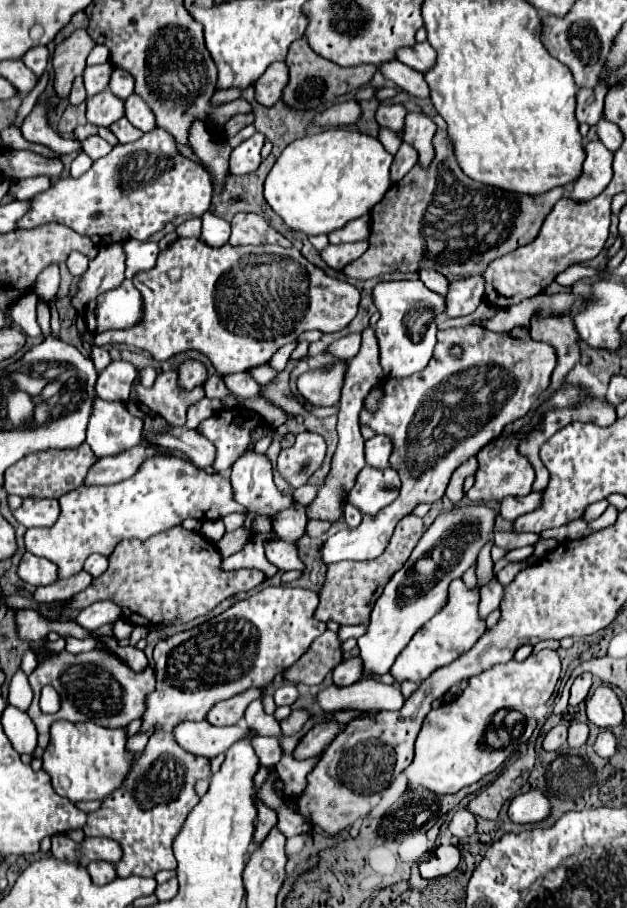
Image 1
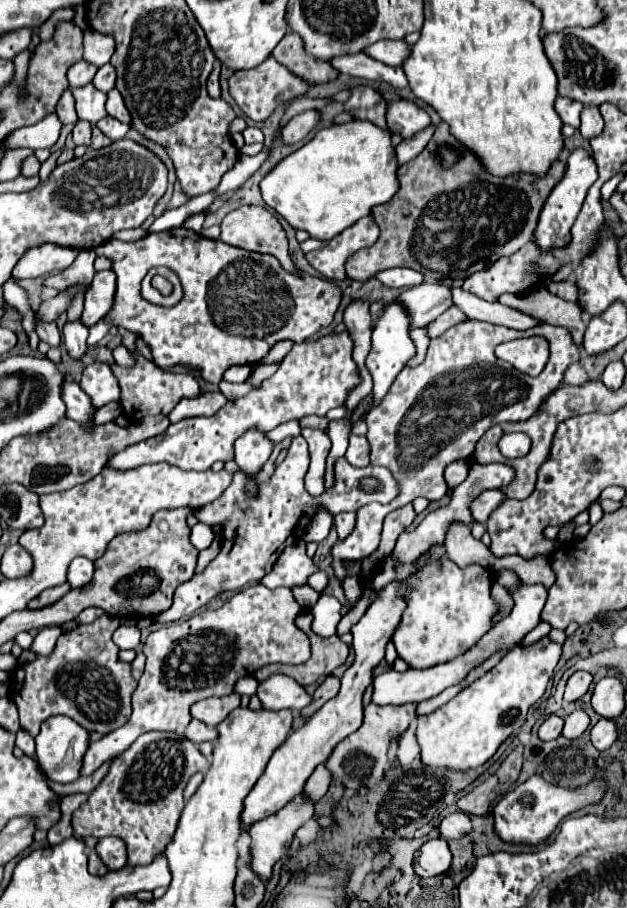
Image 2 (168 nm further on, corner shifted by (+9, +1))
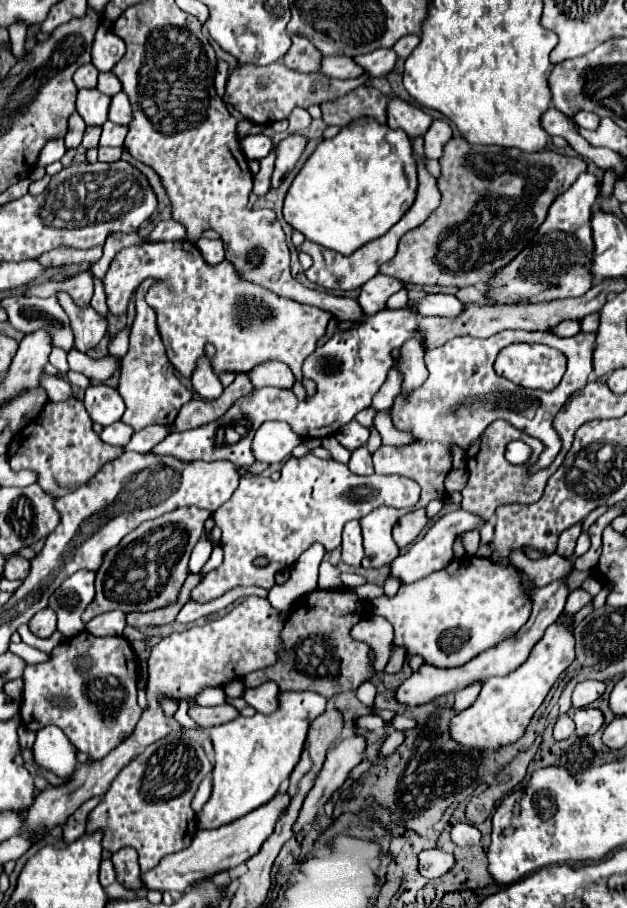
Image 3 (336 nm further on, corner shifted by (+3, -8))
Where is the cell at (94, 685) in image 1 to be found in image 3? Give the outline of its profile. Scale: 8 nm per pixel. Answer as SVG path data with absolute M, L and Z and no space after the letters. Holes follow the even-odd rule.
M81 631L79 635L71 637L71 639L65 639L61 645L57 645L51 653L49 653L49 659L45 663L35 663L35 665L27 665L25 667L25 673L23 673L23 683L25 683L25 689L23 689L23 705L21 705L21 719L23 719L23 725L29 729L29 731L39 731L47 725L57 725L65 735L67 739L83 753L89 755L89 759L103 759L109 751L113 751L119 743L123 743L135 729L137 721L141 719L141 713L143 709L139 707L137 703L137 671L139 671L139 661L137 661L137 653L133 651L131 643L125 641L123 637L95 637L91 635L89 631Z

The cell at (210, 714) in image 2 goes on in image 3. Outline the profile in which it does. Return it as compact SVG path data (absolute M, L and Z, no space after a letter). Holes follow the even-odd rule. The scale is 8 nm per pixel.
M217 705L217 707L189 707L189 717L201 725L201 727L215 727L215 725L223 725L227 721L233 721L235 717L239 717L239 711L229 705Z

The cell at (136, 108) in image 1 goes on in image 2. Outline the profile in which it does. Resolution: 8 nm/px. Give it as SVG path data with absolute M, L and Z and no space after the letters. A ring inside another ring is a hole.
M111 90L107 96L109 96L109 100L107 100L107 114L113 116L113 118L117 118L119 122L131 124L131 114L125 108L125 102L123 102L119 90Z

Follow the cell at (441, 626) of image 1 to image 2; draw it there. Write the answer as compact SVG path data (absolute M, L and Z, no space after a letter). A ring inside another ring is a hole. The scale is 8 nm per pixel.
M445 558L441 566L437 564L425 566L413 582L413 592L407 596L409 606L403 612L401 624L393 634L393 644L397 646L399 658L403 658L409 664L409 668L421 670L421 668L429 668L429 666L453 660L465 654L465 650L473 648L479 642L479 638L491 630L491 616L497 610L489 592L491 582L493 582L491 572L487 568L481 568L481 566L459 568L449 558Z

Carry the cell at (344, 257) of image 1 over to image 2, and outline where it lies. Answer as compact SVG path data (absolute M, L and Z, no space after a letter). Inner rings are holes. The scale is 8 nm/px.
M369 216L369 224L359 220L353 226L349 226L349 230L343 230L337 238L333 238L331 242L327 242L327 246L323 250L315 250L315 252L307 252L305 258L309 260L309 264L319 270L325 278L329 280L345 280L345 260L361 250L361 248L369 248L379 236L379 228L373 222L373 218Z

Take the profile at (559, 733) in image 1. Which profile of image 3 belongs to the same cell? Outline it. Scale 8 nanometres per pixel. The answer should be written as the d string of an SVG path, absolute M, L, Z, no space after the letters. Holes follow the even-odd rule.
M563 715L563 717L559 717L557 723L555 723L553 737L555 737L557 741L561 741L561 739L567 739L573 731L575 731L575 723L573 723L573 719L571 719L569 715Z

